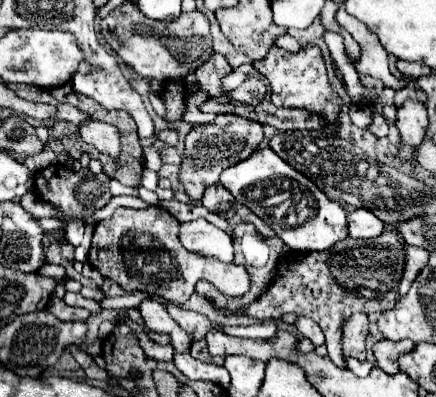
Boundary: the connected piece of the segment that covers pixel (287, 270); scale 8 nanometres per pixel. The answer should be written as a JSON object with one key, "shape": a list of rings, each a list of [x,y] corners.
{"shape":[[[386,230],[378,238],[372,240],[352,240],[346,238],[344,244],[336,244],[324,252],[308,252],[308,254],[292,254],[292,258],[280,266],[280,276],[268,286],[268,290],[250,306],[246,306],[246,314],[258,320],[278,320],[284,314],[300,314],[312,318],[322,332],[326,334],[326,348],[328,356],[334,364],[344,368],[342,356],[342,326],[354,312],[384,312],[396,304],[398,298],[398,284],[404,272],[404,242],[398,230]]]}

